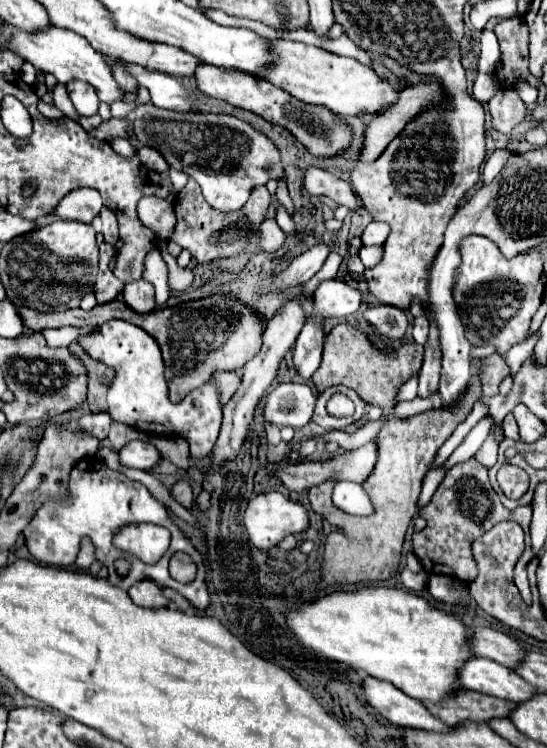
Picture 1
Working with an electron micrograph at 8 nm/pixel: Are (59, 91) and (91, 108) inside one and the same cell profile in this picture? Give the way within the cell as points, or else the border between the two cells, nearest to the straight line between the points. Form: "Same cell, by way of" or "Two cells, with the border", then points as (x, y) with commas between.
Two cells, with the border (65, 85), (70, 100), (72, 101), (74, 108), (76, 108), (76, 110), (81, 114), (81, 117)

